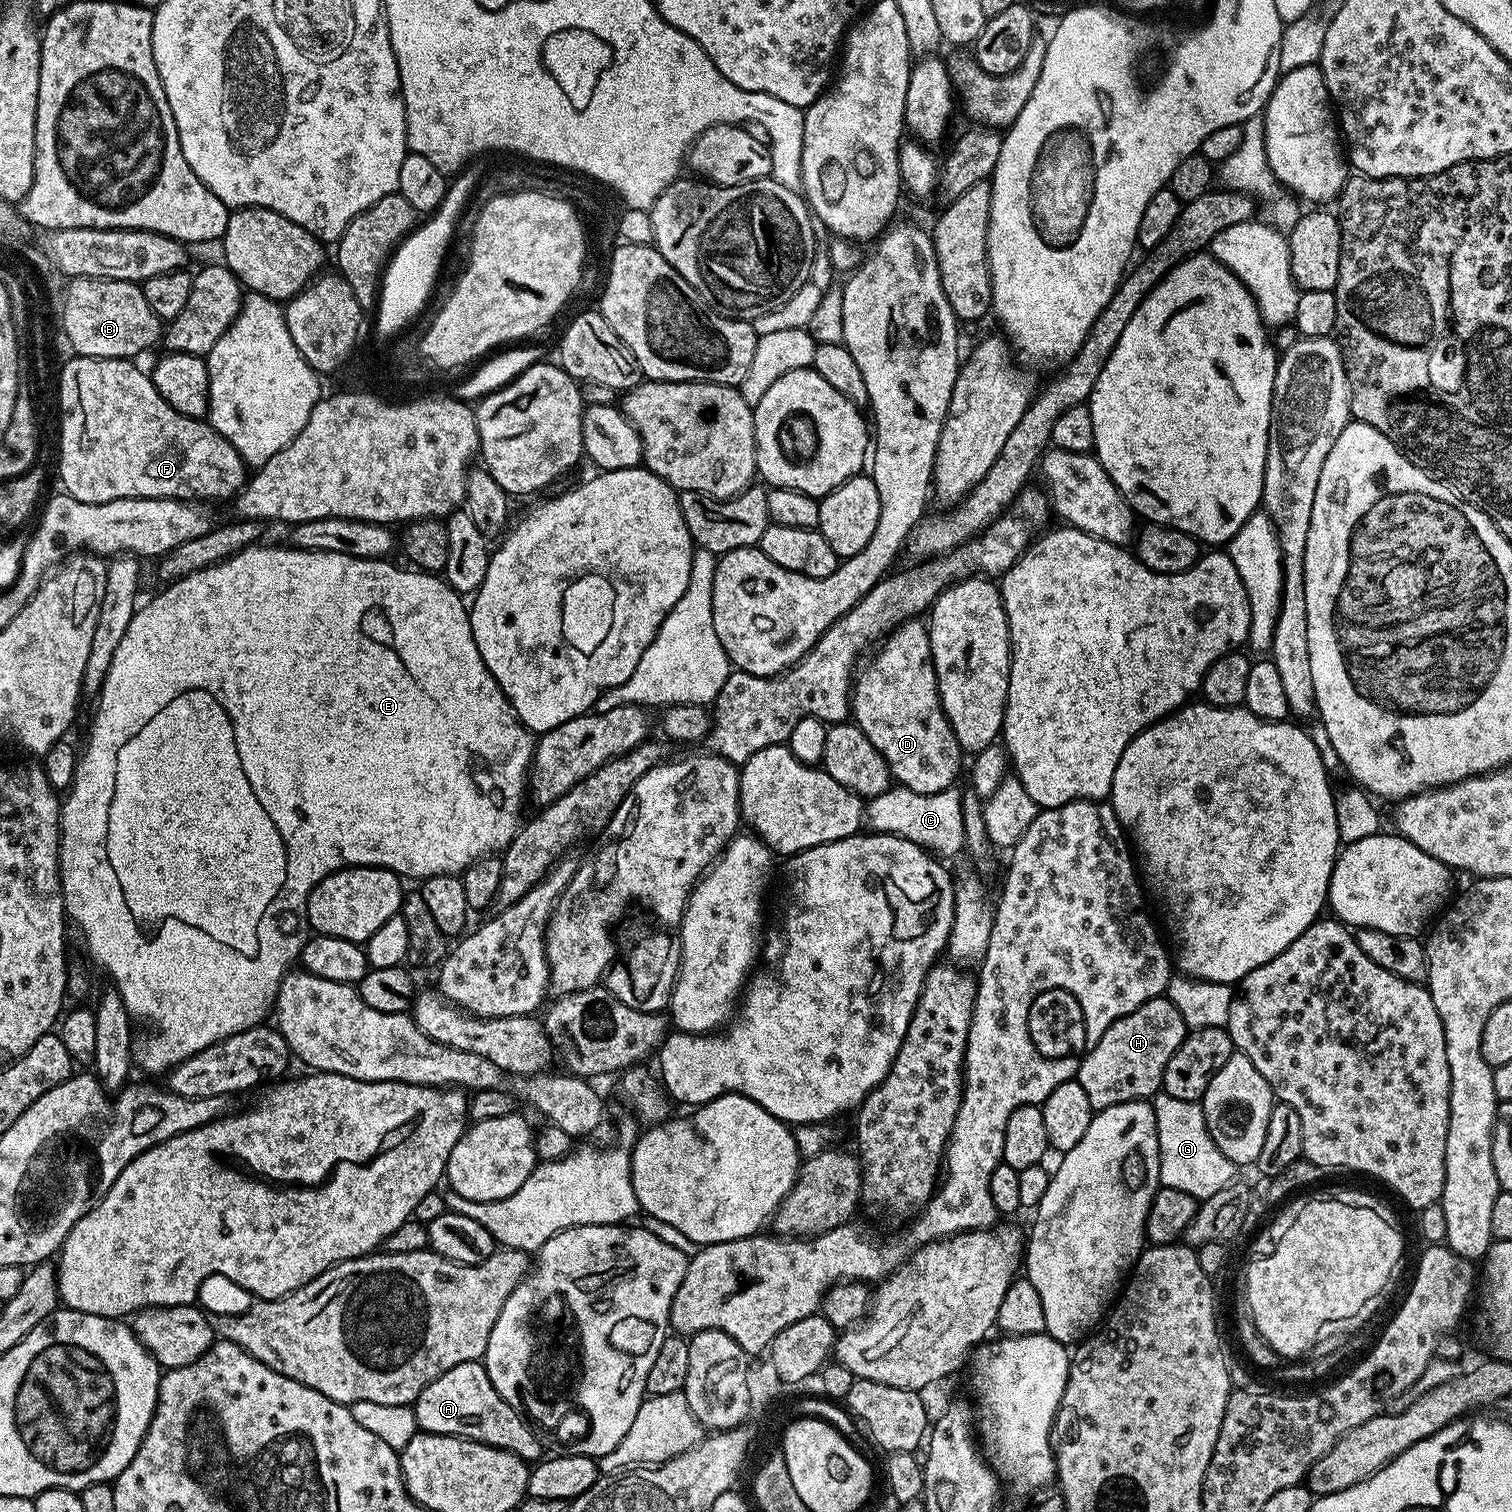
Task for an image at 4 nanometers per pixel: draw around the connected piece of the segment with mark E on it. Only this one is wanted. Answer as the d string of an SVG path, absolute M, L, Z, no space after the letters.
M253 546L253 547L248 547L248 548L246 548L246 549L242 549L242 551L241 551L241 552L239 552L239 553L237 553L237 555L236 555L236 556L231 556L231 557L229 557L229 558L228 558L228 559L226 559L226 560L223 560L223 561L221 561L221 562L220 562L220 563L217 563L217 564L212 564L212 565L210 565L210 566L209 566L209 567L208 567L208 568L207 568L207 569L206 569L206 570L205 570L205 571L198 571L198 572L194 572L194 573L190 573L190 575L189 575L189 576L184 576L184 577L182 577L182 578L180 578L180 579L178 579L178 580L173 580L173 581L171 581L171 583L169 583L169 584L168 584L168 585L167 585L167 587L165 587L165 588L168 588L168 589L166 589L166 590L165 590L165 592L160 592L160 593L158 593L158 594L157 594L157 596L156 596L156 597L154 597L154 598L153 598L153 600L152 600L152 601L150 601L150 602L149 602L149 604L144 604L144 603L141 603L141 604L140 604L140 605L139 605L139 607L137 607L137 610L136 610L136 612L135 612L135 614L134 614L134 615L133 615L133 620L132 620L132 621L131 621L131 622L130 622L130 626L128 626L128 627L127 627L127 629L126 629L126 634L124 634L124 635L123 635L123 637L122 637L122 642L120 642L120 643L118 643L118 648L117 648L117 649L116 649L116 650L115 650L115 651L114 651L114 656L113 656L113 662L111 662L111 664L110 664L110 668L109 668L109 672L108 672L108 673L107 673L107 674L106 674L106 676L105 676L105 681L104 681L104 682L102 682L102 686L101 686L101 690L100 690L100 692L99 692L99 693L98 693L98 699L97 699L97 700L96 700L96 701L98 701L98 700L100 700L100 701L98 701L98 702L97 702L97 704L96 704L96 713L94 713L94 714L93 714L93 716L92 716L92 729L90 729L90 730L89 730L89 732L88 732L88 745L86 745L86 746L85 746L85 748L84 748L84 750L83 750L83 748L82 748L82 751L81 751L81 752L80 752L80 753L79 753L79 756L78 756L78 759L77 759L77 762L76 762L76 777L75 777L75 778L74 778L74 782L73 782L73 783L72 783L72 787L71 787L71 789L70 789L70 791L69 791L69 792L68 792L68 793L67 793L67 795L65 795L65 796L64 796L64 797L63 797L63 800L62 800L62 807L61 807L61 809L60 809L60 888L61 888L61 889L62 889L62 890L63 890L63 891L64 891L64 911L65 911L65 913L66 913L66 916L67 916L67 919L68 919L68 920L69 920L69 921L71 921L71 923L72 923L72 920L73 920L73 922L74 922L74 923L76 923L76 924L77 924L77 926L78 926L78 927L80 927L80 932L81 932L81 934L82 934L82 935L84 935L84 944L85 944L85 946L86 946L86 947L88 947L88 952L89 952L89 954L90 954L90 955L92 955L92 960L93 960L93 962L94 962L94 963L96 963L96 964L97 964L97 966L98 966L98 967L100 967L100 968L105 968L105 970L106 970L106 971L108 971L108 976L109 976L109 978L110 978L110 979L112 979L112 980L109 980L109 981L111 981L111 983L112 983L112 984L113 984L113 985L114 985L114 987L115 987L115 988L116 988L116 989L118 989L118 990L119 990L119 992L120 992L120 997L121 997L121 998L122 998L122 1002L126 1002L126 1006L127 1006L127 1007L128 1007L128 1010L129 1010L129 1012L131 1012L131 1013L132 1013L132 1015L133 1015L133 1017L136 1017L136 1018L139 1018L139 1019L140 1019L140 1016L141 1016L141 1018L142 1018L142 1019L144 1019L144 1020L145 1020L145 1022L146 1022L146 1023L148 1023L148 1024L152 1024L152 1028L153 1028L153 1030L154 1030L154 1031L156 1031L156 1033L154 1033L154 1034L153 1034L153 1036L152 1036L152 1037L150 1037L150 1038L149 1038L149 1040L148 1040L148 1041L146 1041L146 1042L145 1042L145 1044L144 1044L144 1045L142 1045L142 1046L141 1046L141 1048L140 1048L140 1045L139 1045L139 1047L137 1047L137 1048L136 1048L136 1049L135 1049L135 1052L134 1052L134 1060L135 1060L135 1063L136 1063L136 1064L137 1064L137 1065L139 1065L139 1067L140 1067L140 1064L141 1064L141 1066L142 1066L142 1067L144 1067L144 1068L145 1068L145 1070L146 1070L146 1071L148 1071L148 1072L161 1072L161 1074L164 1074L164 1073L167 1073L167 1072L168 1072L168 1071L169 1071L169 1070L171 1070L171 1069L173 1069L173 1068L175 1068L175 1067L176 1067L176 1065L178 1065L178 1064L180 1064L180 1063L182 1063L182 1062L183 1062L183 1061L184 1061L184 1060L185 1060L185 1059L186 1059L186 1058L190 1058L190 1057L191 1057L191 1056L193 1056L193 1055L194 1055L194 1054L198 1054L198 1053L199 1053L199 1052L201 1052L201 1051L202 1051L202 1050L206 1050L206 1049L207 1049L207 1048L209 1048L209 1047L210 1047L210 1046L214 1046L214 1045L215 1045L215 1044L217 1044L217 1043L218 1043L218 1041L219 1041L219 1040L225 1040L225 1039L226 1039L226 1038L230 1038L230 1037L231 1037L231 1036L233 1036L233 1035L234 1035L234 1034L238 1034L238 1033L239 1033L239 1032L244 1032L244 1031L246 1031L246 1029L248 1029L248 1028L255 1028L255 1027L256 1027L256 1025L257 1025L257 1024L259 1024L259 1023L261 1023L261 1021L263 1021L263 1020L264 1020L264 1019L265 1019L265 1017L264 1017L264 1014L265 1014L265 1013L266 1013L266 1012L267 1012L267 1010L268 1010L268 1013L269 1013L269 1010L270 1010L270 1009L271 1009L271 1008L272 1008L272 1007L273 1007L273 1004L274 1004L274 1001L275 1001L275 999L276 999L276 991L277 991L277 990L278 990L278 989L280 989L280 984L281 984L281 983L282 983L282 981L283 981L283 980L284 980L284 976L285 976L285 974L286 974L286 973L287 973L287 972L289 972L289 971L290 971L290 969L291 969L291 968L292 968L292 967L293 967L293 965L295 965L295 964L296 964L296 963L297 963L297 961L299 961L299 959L300 959L300 951L302 951L302 949L304 949L304 943L305 943L305 942L306 942L306 941L308 941L308 940L309 940L309 939L310 939L310 925L309 925L309 923L308 923L308 896L309 896L309 895L310 895L310 893L311 893L311 892L312 892L312 891L313 891L313 890L314 890L314 886L318 886L318 882L322 882L322 878L326 878L326 877L327 877L327 876L329 876L329 874L330 874L330 873L331 873L331 872L338 872L338 871L340 871L340 869L341 869L341 868L346 868L346 867L349 867L349 866L363 866L363 867L366 867L366 868L389 868L389 869L390 869L390 871L392 871L392 872L394 872L394 873L396 873L396 875L397 875L397 876L399 876L399 877L401 877L401 878L407 878L407 876L413 876L413 878L414 878L414 880L413 880L413 881L416 881L416 882L419 882L419 881L421 881L421 880L425 880L425 879L426 879L426 878L427 878L427 877L428 877L428 876L437 876L437 875L438 875L438 874L450 874L450 875L451 875L451 876L454 876L454 875L457 875L457 874L460 874L460 873L463 873L463 871L464 871L464 869L466 869L466 868L468 868L468 867L470 867L470 866L471 866L471 864L473 864L473 862L474 862L474 861L475 861L475 860L481 860L481 859L482 859L482 858L483 858L483 856L486 856L486 855L489 855L489 854L500 854L500 853L503 853L503 851L504 851L504 849L505 849L505 848L507 848L507 846L508 846L508 843L510 843L510 841L511 841L511 840L513 840L513 838L515 838L515 836L516 836L516 834L517 834L517 832L519 832L519 831L520 831L520 829L521 829L521 827L522 827L522 819L521 819L521 820L520 820L520 807L522 807L522 806L523 806L523 804L524 804L524 800L525 800L525 804L526 804L526 781L527 781L527 779L528 779L528 773L529 773L529 771L530 771L530 769L531 769L531 766L532 766L532 755L533 755L533 754L534 754L534 753L536 753L536 742L537 742L537 737L536 737L536 736L535 736L535 735L534 735L534 733L532 733L532 731L531 731L531 730L529 730L529 728L528 728L528 727L527 727L527 726L526 726L526 725L525 725L525 724L524 724L524 723L522 723L522 721L520 721L520 720L519 720L519 718L517 718L517 716L516 716L516 715L515 715L515 714L514 714L514 710L513 710L513 709L512 709L512 707L511 707L511 706L510 706L510 702L509 702L509 701L508 701L508 700L507 700L507 699L506 699L506 697L505 697L505 696L504 696L504 695L503 695L503 694L502 694L502 690L501 690L501 689L500 689L500 687L499 687L499 686L498 686L498 682L497 682L497 681L496 681L496 679L494 679L494 678L493 678L493 677L492 677L492 675L491 675L491 674L490 674L490 670L486 670L486 662L482 662L482 658L481 658L481 657L480 657L480 655L479 655L479 654L478 654L478 646L477 646L477 645L476 645L476 643L475 643L475 642L474 642L474 634L473 634L473 633L472 633L472 631L471 631L471 630L470 630L470 618L469 618L469 617L468 617L468 610L469 610L469 605L468 605L468 604L467 604L467 603L466 603L466 600L465 600L465 597L464 597L464 596L463 596L463 595L461 595L461 593L458 593L458 592L456 592L456 591L454 591L454 589L453 589L453 588L452 588L452 587L450 587L450 586L449 586L449 584L448 584L448 581L447 581L447 580L445 580L445 579L443 579L443 578L441 578L441 577L440 577L440 576L439 576L439 575L436 575L436 574L433 574L433 573L430 573L430 572L422 572L422 571L419 571L419 570L411 570L411 571L412 571L412 572L407 572L407 570L406 570L406 569L404 569L404 568L399 568L399 566L398 566L398 565L396 565L396 564L391 564L391 563L392 563L392 562L393 562L393 561L392 561L392 560L391 560L391 559L388 559L388 558L385 558L385 559L383 559L383 560L367 560L367 559L366 559L366 558L354 558L354 557L353 557L353 556L330 556L330 555L327 555L327 554L309 554L309 552L307 552L307 551L306 551L306 550L298 550L298 549L297 549L297 548L290 548L290 547L287 547L287 546L281 546L281 548L262 548L262 547L263 547L263 546Z

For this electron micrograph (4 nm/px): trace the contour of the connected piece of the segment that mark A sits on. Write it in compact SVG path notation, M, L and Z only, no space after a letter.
M480 1360L462 1362L454 1366L454 1370L446 1370L446 1374L434 1378L434 1382L427 1384L422 1394L418 1394L414 1411L416 1427L420 1432L477 1440L521 1456L525 1462L541 1459L541 1437L533 1431L529 1421L516 1409L511 1408L502 1398L502 1394L498 1394L498 1390L494 1390L494 1382L490 1382L490 1374L486 1374Z

